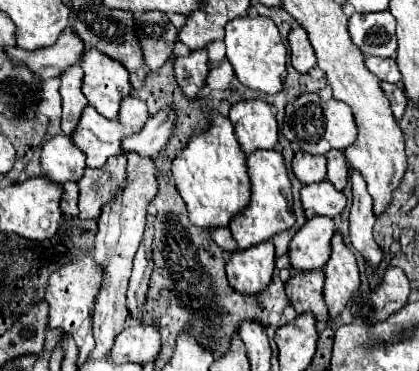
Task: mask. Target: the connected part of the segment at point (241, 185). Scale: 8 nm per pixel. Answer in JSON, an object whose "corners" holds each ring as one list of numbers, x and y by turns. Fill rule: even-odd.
{"corners":[[213,114,209,130,193,136,173,160,173,178,187,204,189,220,197,228,227,228,231,220,249,206,251,184,247,176,247,156,233,134,231,122,221,114]]}

